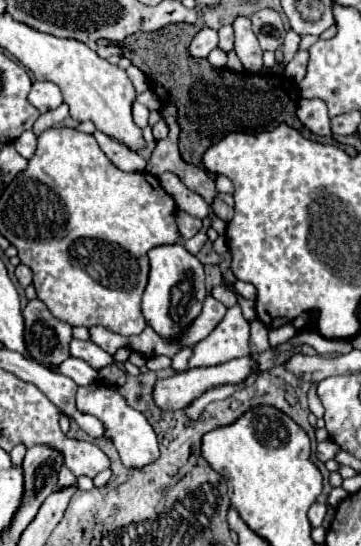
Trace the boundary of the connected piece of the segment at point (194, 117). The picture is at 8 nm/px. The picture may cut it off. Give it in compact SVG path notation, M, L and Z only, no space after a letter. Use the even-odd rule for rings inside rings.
M173 23L167 27L161 27L157 31L151 33L137 33L137 35L129 35L127 39L123 39L119 43L119 47L123 49L123 57L127 57L135 67L139 67L151 85L151 91L157 93L157 97L161 97L161 101L165 103L173 103L177 107L177 123L181 127L181 135L179 135L179 151L181 157L187 163L193 165L201 165L201 155L213 145L219 143L225 135L239 131L239 133L263 133L263 131L271 131L275 127L279 127L281 123L297 129L305 139L313 139L319 143L329 143L329 145L337 145L337 141L333 137L317 137L313 135L295 115L297 111L297 87L293 83L289 83L287 79L275 79L269 81L271 75L249 75L249 73L235 73L231 69L213 69L209 65L207 59L193 59L189 55L189 39L193 39L193 35L201 29L201 25L189 25L189 23Z

